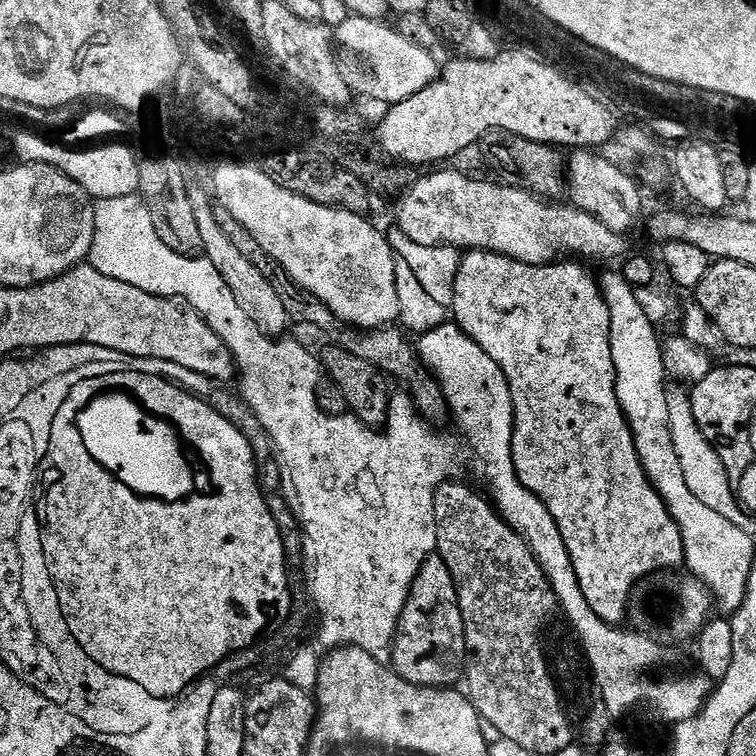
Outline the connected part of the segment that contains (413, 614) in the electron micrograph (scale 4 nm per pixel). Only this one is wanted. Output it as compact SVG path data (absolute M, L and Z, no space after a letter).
M439 554L429 556L427 562L420 567L420 572L416 575L416 580L412 584L412 592L408 595L408 601L404 604L404 609L400 615L400 624L396 627L396 639L392 642L392 659L390 664L402 679L406 679L417 686L456 686L459 685L459 680L461 683L462 677L465 675L466 649L464 647L464 619L462 618L462 610L458 602L456 584L452 580L452 575L446 566L446 562Z

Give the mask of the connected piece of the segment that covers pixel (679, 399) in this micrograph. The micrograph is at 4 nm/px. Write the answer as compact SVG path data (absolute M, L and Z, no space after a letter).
M669 381L664 388L666 390L666 408L669 411L670 434L673 439L674 452L678 457L686 486L704 506L710 507L715 513L722 514L727 521L741 523L744 516L735 501L725 466L718 458L712 444L706 442L705 436L694 419L689 389L685 385L677 384L675 381Z

